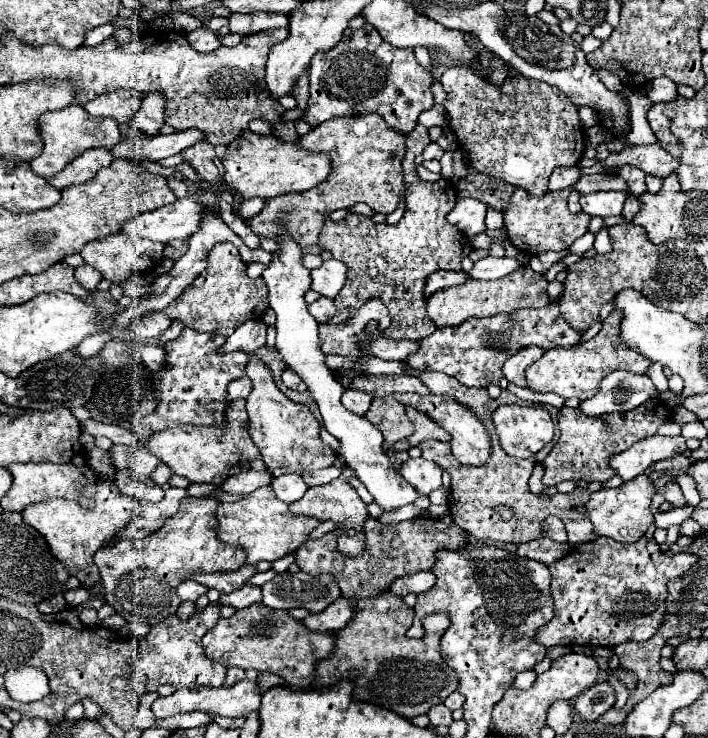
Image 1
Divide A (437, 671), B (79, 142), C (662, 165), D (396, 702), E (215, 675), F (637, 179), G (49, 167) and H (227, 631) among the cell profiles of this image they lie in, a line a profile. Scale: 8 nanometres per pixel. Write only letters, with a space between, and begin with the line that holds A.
A D
B G
C
E
F
H

